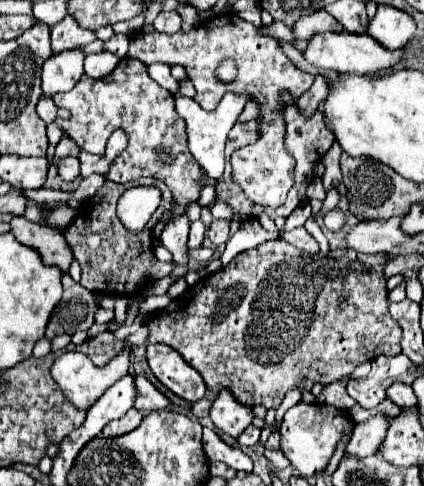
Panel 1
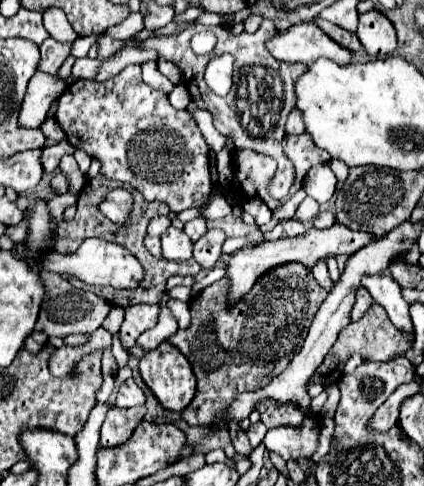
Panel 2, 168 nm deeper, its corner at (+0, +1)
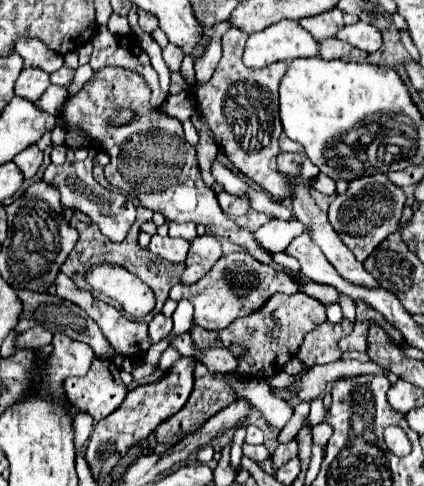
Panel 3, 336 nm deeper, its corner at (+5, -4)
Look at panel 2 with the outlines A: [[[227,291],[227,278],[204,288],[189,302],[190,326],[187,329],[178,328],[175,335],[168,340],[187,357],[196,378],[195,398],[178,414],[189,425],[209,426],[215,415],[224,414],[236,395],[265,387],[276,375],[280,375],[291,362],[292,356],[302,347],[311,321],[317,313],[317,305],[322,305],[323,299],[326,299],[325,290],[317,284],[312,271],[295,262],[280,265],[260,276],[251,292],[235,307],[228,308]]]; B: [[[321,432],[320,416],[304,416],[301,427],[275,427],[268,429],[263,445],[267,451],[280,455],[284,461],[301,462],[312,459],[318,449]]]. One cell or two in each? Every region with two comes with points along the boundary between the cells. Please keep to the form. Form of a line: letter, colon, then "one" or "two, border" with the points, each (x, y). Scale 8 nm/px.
A: one
B: one

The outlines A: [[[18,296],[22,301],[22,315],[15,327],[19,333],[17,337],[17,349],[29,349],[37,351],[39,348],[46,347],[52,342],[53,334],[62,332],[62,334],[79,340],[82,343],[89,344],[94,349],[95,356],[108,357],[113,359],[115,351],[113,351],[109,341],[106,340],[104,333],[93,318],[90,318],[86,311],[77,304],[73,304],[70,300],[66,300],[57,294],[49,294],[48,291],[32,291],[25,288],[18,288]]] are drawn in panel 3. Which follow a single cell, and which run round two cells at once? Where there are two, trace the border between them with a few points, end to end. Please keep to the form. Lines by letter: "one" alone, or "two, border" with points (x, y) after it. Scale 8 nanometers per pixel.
A: two, border (19, 333), (35, 326), (44, 327), (53, 333)

